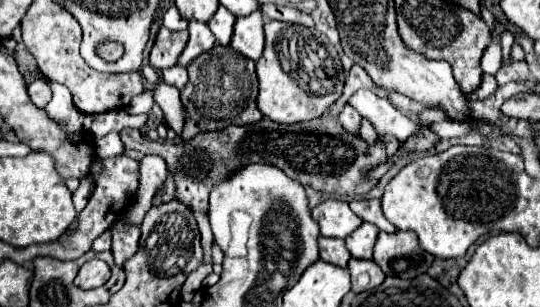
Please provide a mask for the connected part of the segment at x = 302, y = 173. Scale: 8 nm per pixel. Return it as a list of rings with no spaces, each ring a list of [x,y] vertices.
[[[261,119],[253,125],[229,125],[225,129],[205,131],[189,141],[145,141],[137,129],[121,129],[121,141],[125,149],[137,149],[145,155],[159,155],[165,159],[175,179],[175,199],[185,203],[193,213],[207,213],[209,193],[217,183],[243,169],[247,163],[271,163],[283,169],[291,179],[303,187],[313,187],[319,193],[363,197],[375,181],[365,181],[363,175],[375,165],[387,161],[381,141],[367,145],[361,137],[347,133],[337,119],[313,119],[295,125],[279,125],[269,119]]]

